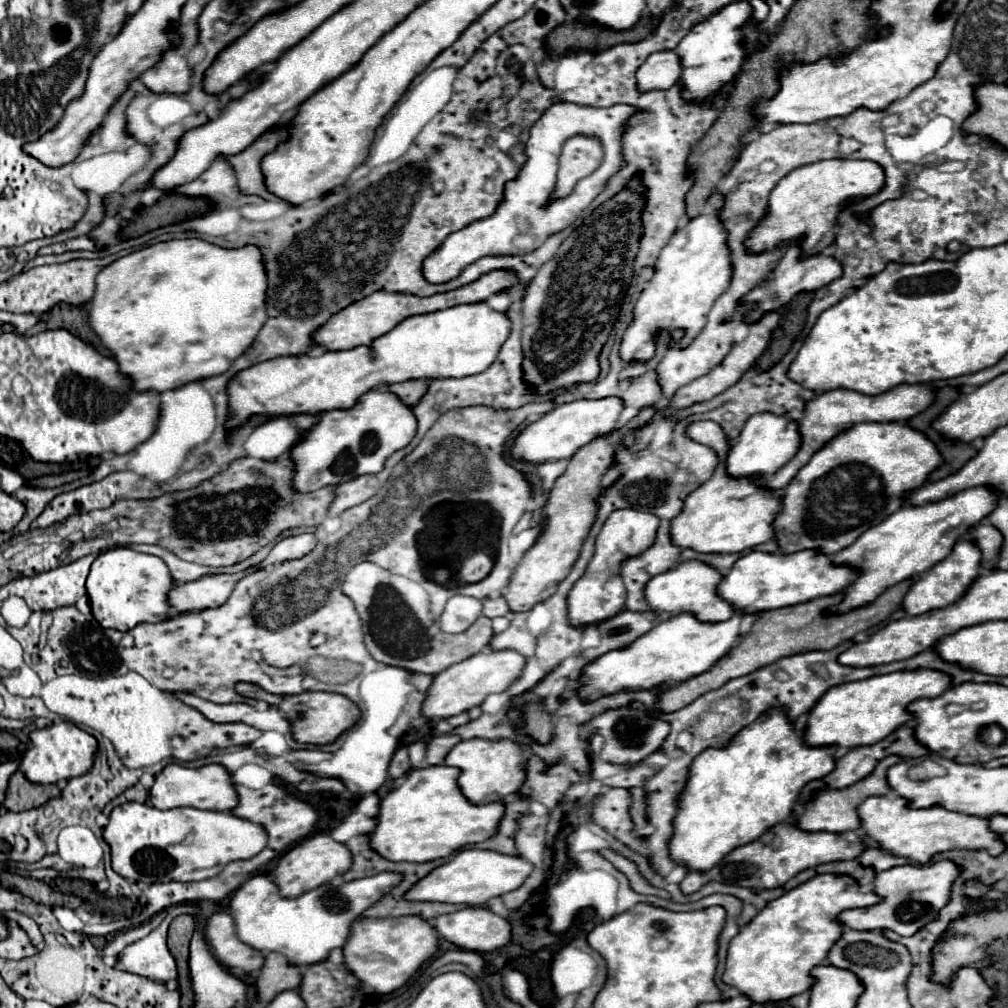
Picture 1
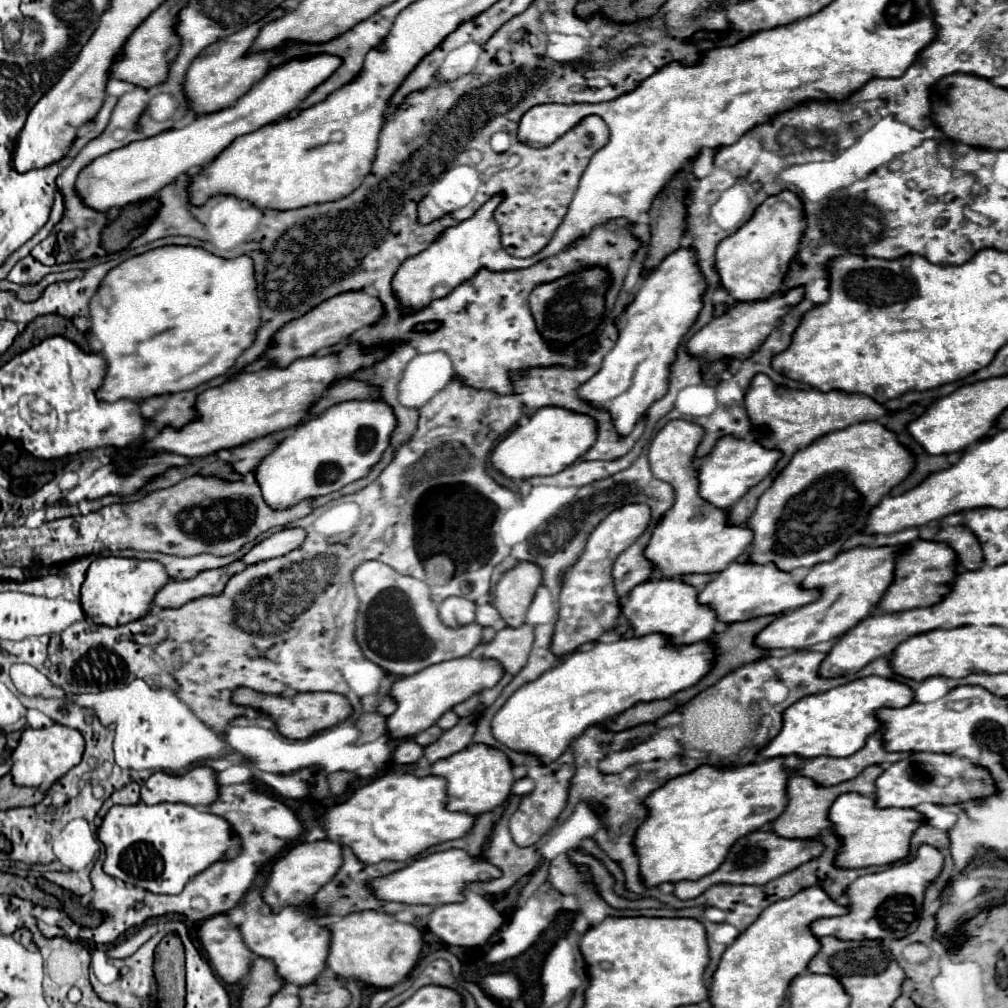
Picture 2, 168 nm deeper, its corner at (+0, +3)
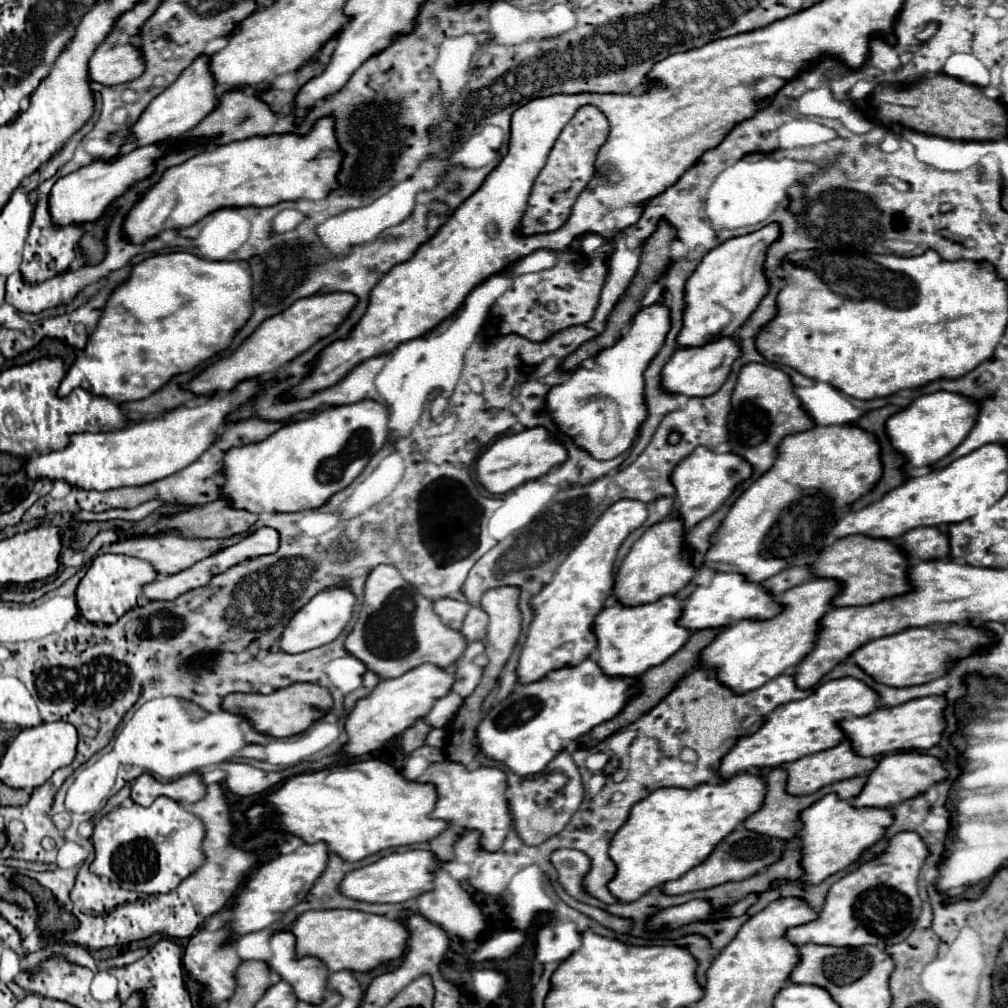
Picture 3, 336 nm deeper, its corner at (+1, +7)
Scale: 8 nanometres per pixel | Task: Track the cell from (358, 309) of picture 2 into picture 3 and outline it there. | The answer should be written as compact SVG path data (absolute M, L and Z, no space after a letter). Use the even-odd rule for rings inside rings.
M345 292L313 294L311 298L301 298L299 302L293 302L287 310L283 310L283 314L267 318L267 322L263 322L263 326L259 326L231 356L225 356L215 364L209 364L193 380L181 384L181 390L189 390L197 396L209 392L229 392L243 380L253 380L265 372L275 372L283 368L285 362L291 362L295 356L311 348L315 342L329 336L345 320L355 302L357 298Z

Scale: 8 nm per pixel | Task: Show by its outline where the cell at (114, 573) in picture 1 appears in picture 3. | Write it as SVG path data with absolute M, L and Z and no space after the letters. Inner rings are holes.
M101 554L97 556L87 574L77 586L77 606L79 614L93 624L115 624L125 612L137 606L137 598L145 584L157 578L155 568L139 558L121 556L121 554Z

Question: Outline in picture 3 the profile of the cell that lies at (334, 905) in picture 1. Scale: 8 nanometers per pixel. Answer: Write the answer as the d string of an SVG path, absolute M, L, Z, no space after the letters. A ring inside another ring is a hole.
M275 932L271 934L271 966L279 972L283 980L287 980L295 996L301 1002L317 1006L329 994L327 990L327 976L329 970L317 958L301 958L295 960L295 938L289 932Z

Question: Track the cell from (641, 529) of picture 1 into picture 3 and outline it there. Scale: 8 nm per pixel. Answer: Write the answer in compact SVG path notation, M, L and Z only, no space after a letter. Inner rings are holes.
M619 500L609 506L601 518L593 524L587 536L579 542L575 550L563 560L555 570L553 580L543 586L529 606L533 610L533 620L529 624L525 648L521 650L517 662L517 682L539 682L553 670L563 666L577 666L589 658L597 646L597 638L591 632L595 616L601 612L605 602L611 596L613 588L613 562L621 542L637 530L647 518L647 508L637 500Z

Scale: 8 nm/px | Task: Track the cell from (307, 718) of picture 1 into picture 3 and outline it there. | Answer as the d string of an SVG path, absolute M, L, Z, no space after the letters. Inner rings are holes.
M295 682L287 688L279 688L267 696L263 694L229 694L223 698L221 708L231 714L243 716L257 732L273 736L273 738L289 738L305 732L315 720L319 720L329 708L333 700L327 688L309 682Z

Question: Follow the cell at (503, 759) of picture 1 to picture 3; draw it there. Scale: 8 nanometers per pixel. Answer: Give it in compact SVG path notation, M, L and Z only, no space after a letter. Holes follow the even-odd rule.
M439 762L429 764L429 768L415 780L419 784L433 784L437 790L437 804L433 810L433 818L445 820L449 824L457 824L465 830L477 830L479 834L479 848L487 852L501 850L505 836L511 828L511 816L505 800L505 774L499 768L477 768L467 770L455 762Z

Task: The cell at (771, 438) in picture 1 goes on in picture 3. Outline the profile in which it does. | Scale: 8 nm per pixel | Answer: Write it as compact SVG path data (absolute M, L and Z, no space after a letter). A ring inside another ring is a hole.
M703 446L695 448L671 472L671 484L675 486L675 496L677 496L677 502L679 502L679 506L675 508L675 516L683 518L685 530L691 530L697 522L711 516L729 498L733 488L749 476L751 476L751 466L743 458L739 458L731 452L715 454L715 452L711 452ZM733 470L735 470L735 474L733 474Z

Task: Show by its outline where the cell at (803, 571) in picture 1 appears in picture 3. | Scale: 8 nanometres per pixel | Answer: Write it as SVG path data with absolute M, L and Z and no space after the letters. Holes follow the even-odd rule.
M717 572L707 586L697 586L695 592L685 600L679 626L695 632L705 628L725 628L739 620L767 620L781 612L781 606L769 596L761 584L747 582L737 572Z

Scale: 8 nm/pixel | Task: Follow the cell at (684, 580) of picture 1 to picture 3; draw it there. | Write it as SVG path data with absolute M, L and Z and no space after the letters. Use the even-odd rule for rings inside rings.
M663 596L655 604L627 608L615 602L595 618L591 630L597 638L597 666L609 678L637 678L645 670L659 666L675 654L689 638L689 630L679 626L681 602L675 596Z

